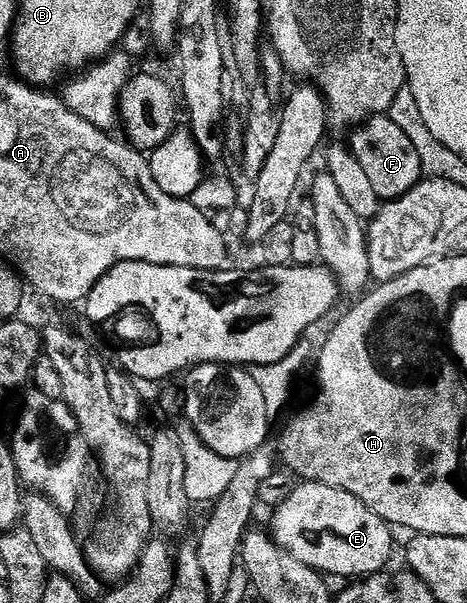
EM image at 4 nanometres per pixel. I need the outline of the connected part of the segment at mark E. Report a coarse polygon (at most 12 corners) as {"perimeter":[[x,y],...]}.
{"perimeter":[[303,481],[274,541],[323,576],[389,567],[395,531],[340,488]]}

